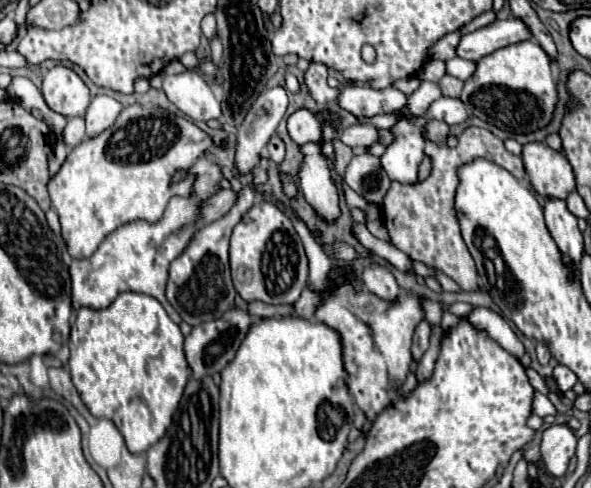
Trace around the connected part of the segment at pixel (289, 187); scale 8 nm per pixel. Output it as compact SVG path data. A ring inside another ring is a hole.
M281 173L281 183L283 183L283 193L285 193L289 199L295 199L295 197L297 197L297 193L299 193L299 189L297 189L297 185L295 185L293 177L291 177L291 175L283 175L283 173Z

